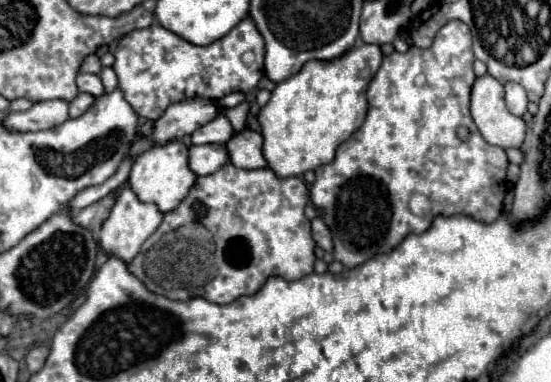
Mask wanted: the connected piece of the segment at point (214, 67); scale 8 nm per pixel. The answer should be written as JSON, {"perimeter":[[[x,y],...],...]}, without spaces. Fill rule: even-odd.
{"perimeter":[[[245,17],[225,37],[211,45],[193,45],[169,29],[153,23],[135,33],[127,33],[115,51],[113,69],[119,77],[119,89],[125,101],[143,117],[159,119],[163,111],[179,101],[191,97],[221,99],[229,93],[249,93],[263,77],[265,41],[257,31],[251,17]],[[247,53],[255,53],[255,59],[247,59]]]}

